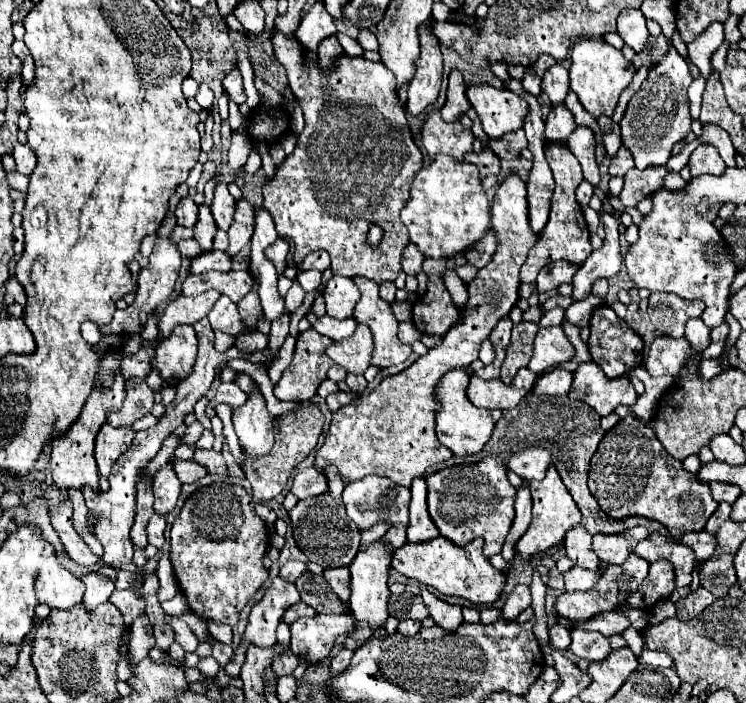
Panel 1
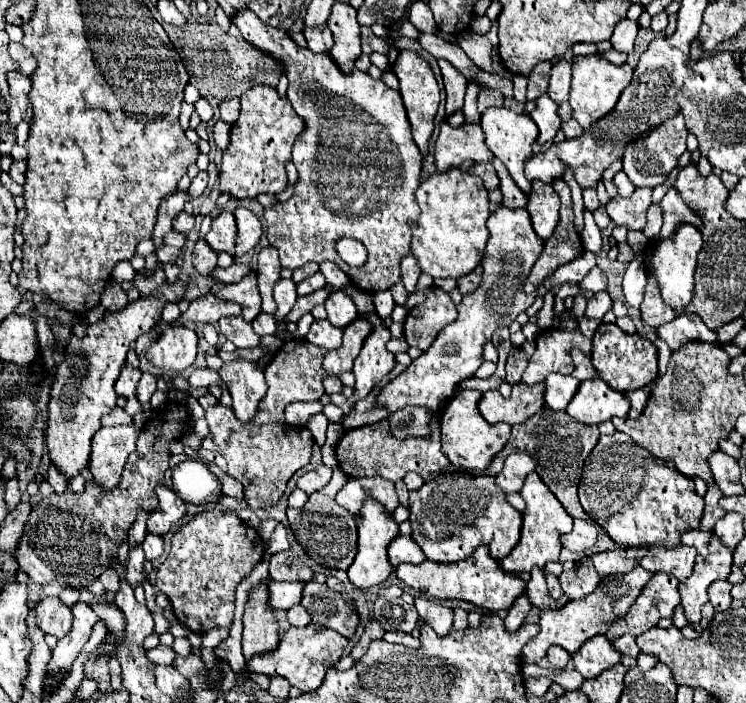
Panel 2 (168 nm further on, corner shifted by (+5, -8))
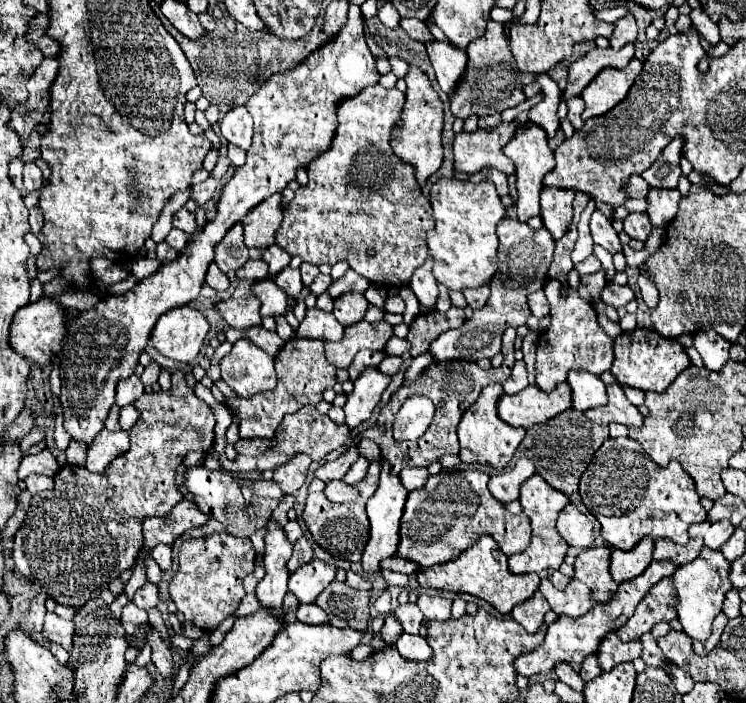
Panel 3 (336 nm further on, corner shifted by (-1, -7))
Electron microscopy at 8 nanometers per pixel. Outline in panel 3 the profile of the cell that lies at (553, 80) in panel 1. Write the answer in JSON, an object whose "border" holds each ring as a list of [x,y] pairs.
{"border":[[[629,43],[625,47],[621,47],[619,51],[615,49],[599,49],[595,47],[593,51],[585,53],[581,59],[577,59],[575,63],[569,65],[569,77],[567,77],[567,87],[561,95],[563,101],[567,101],[567,97],[577,97],[581,95],[581,89],[587,87],[587,83],[605,67],[615,67],[615,69],[623,69],[631,59],[633,59],[635,47]]]}

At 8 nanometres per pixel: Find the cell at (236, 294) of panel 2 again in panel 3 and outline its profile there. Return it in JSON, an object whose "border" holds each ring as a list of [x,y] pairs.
{"border":[[[263,279],[251,285],[251,295],[261,301],[261,317],[275,317],[285,315],[287,311],[287,297],[283,289],[279,289],[271,279]]]}

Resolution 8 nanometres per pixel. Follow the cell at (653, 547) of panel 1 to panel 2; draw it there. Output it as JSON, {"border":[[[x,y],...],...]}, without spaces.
{"border":[[[649,546],[647,556],[639,564],[653,573],[669,572],[681,582],[691,574],[695,554],[697,550],[693,546],[677,546],[677,548]]]}

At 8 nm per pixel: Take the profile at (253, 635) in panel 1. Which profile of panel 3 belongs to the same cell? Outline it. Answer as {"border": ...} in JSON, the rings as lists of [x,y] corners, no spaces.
{"border":[[[313,559],[311,563],[299,567],[289,577],[289,591],[299,603],[313,603],[317,595],[335,579],[335,567]]]}

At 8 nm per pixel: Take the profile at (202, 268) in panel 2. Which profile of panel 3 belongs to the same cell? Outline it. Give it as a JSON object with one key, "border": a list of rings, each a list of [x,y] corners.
{"border":[[[215,263],[209,265],[209,271],[207,271],[207,285],[211,285],[215,291],[225,291],[225,289],[229,287],[227,275],[225,275]]]}

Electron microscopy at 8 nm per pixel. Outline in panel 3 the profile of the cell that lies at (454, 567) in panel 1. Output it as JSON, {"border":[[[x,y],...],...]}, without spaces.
{"border":[[[483,535],[479,537],[477,545],[471,545],[471,549],[467,549],[467,553],[463,553],[461,557],[443,563],[443,565],[435,565],[429,569],[419,569],[417,571],[417,583],[421,587],[433,587],[433,589],[441,589],[441,591],[453,591],[453,593],[467,593],[479,599],[485,599],[487,603],[491,603],[499,613],[509,613],[515,605],[527,601],[539,587],[539,577],[535,573],[525,573],[525,575],[515,575],[507,569],[507,557],[501,553],[499,545]]]}

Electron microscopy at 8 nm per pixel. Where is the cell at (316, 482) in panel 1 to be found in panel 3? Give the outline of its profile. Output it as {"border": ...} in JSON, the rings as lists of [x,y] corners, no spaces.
{"border":[[[349,447],[341,457],[337,457],[335,461],[325,461],[317,471],[315,471],[315,477],[321,479],[323,483],[329,483],[329,481],[335,481],[335,479],[343,479],[345,473],[349,471],[349,467],[359,459],[359,447]]]}

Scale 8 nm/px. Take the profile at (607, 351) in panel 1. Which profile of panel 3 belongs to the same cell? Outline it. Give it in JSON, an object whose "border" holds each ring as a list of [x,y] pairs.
{"border":[[[635,329],[631,333],[619,335],[615,339],[613,351],[615,351],[615,361],[613,361],[611,373],[617,379],[617,383],[621,383],[623,387],[635,387],[643,391],[667,389],[667,385],[671,385],[671,381],[683,369],[687,369],[687,365],[691,365],[691,359],[687,357],[687,353],[677,341],[665,339],[649,329]]]}

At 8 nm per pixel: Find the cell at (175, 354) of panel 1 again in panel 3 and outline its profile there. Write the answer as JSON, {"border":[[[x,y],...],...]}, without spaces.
{"border":[[[185,305],[165,313],[157,321],[151,333],[151,343],[161,355],[173,361],[193,363],[203,347],[207,331],[209,323],[205,317]]]}

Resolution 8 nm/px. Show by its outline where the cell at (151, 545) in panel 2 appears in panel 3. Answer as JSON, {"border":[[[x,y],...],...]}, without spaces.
{"border":[[[157,545],[153,551],[151,551],[151,555],[153,555],[153,559],[157,561],[157,565],[161,567],[161,569],[169,569],[171,567],[171,547],[169,545]]]}

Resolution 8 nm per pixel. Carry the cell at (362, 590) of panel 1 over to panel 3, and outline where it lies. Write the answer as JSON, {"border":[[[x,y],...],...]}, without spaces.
{"border":[[[385,461],[381,465],[383,465],[383,469],[381,469],[379,487],[373,493],[373,497],[367,499],[367,517],[369,517],[369,523],[371,523],[371,533],[369,533],[369,541],[365,545],[363,559],[361,559],[361,565],[363,565],[365,573],[379,573],[381,571],[381,561],[397,553],[397,547],[399,547],[399,525],[401,525],[405,499],[407,499],[407,489],[401,485],[399,477],[393,477],[389,473],[389,465]]]}

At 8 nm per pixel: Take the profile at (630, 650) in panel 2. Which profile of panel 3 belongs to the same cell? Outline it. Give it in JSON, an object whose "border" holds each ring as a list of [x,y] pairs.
{"border":[[[645,633],[645,635],[641,637],[641,641],[643,641],[643,655],[641,655],[641,659],[643,659],[649,667],[663,667],[663,665],[665,665],[665,655],[663,655],[661,649],[657,647],[655,637],[653,637],[651,633]]]}

